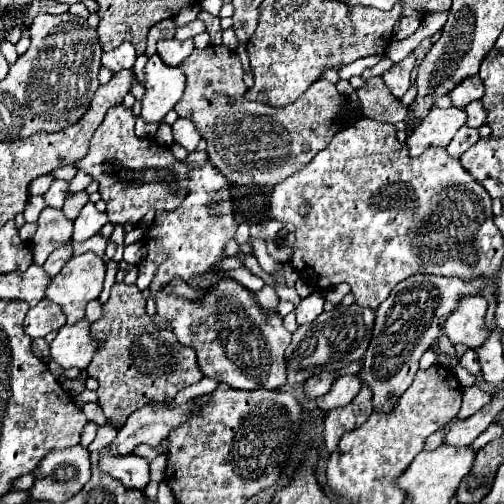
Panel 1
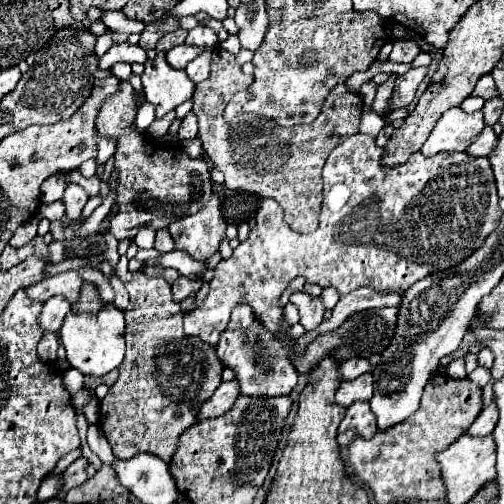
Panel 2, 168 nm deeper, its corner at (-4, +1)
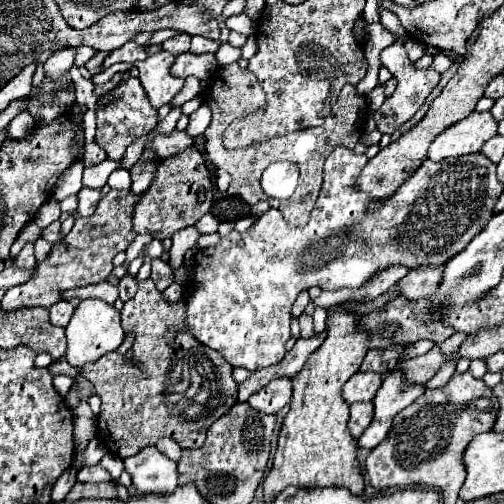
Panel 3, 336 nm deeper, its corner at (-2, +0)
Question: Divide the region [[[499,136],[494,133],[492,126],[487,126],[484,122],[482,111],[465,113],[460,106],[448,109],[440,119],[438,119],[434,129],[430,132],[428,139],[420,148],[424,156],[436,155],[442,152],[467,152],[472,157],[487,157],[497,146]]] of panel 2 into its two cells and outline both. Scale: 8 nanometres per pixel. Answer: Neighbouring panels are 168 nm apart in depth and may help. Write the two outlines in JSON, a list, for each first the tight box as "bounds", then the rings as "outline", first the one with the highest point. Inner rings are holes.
[{"bounds":[420,106,486,156],"outline":[[[460,106],[448,109],[438,119],[420,151],[424,156],[466,152],[486,126],[482,111],[465,113]]]},{"bounds":[466,126,499,157],"outline":[[[486,126],[476,141],[469,145],[466,152],[472,157],[487,157],[497,146],[498,140],[499,136],[494,133],[492,126]]]}]

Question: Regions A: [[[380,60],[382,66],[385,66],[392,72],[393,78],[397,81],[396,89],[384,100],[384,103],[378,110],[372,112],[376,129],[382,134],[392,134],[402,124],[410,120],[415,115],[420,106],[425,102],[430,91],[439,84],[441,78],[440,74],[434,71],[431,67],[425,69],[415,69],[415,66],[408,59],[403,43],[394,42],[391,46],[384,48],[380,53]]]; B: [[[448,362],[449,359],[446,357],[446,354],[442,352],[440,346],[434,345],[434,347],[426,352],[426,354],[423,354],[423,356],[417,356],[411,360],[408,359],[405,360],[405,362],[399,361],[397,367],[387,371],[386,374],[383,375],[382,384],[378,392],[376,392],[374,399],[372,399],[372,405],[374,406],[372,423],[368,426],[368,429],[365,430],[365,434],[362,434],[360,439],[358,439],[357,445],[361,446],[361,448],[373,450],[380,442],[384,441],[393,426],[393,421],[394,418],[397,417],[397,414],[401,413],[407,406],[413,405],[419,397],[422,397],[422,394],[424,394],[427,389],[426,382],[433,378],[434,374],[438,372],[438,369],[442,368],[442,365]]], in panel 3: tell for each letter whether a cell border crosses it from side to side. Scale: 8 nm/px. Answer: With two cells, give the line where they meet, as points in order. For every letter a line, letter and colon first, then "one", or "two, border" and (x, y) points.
A: one
B: two, border (397, 368), (400, 368), (410, 379), (425, 383)

